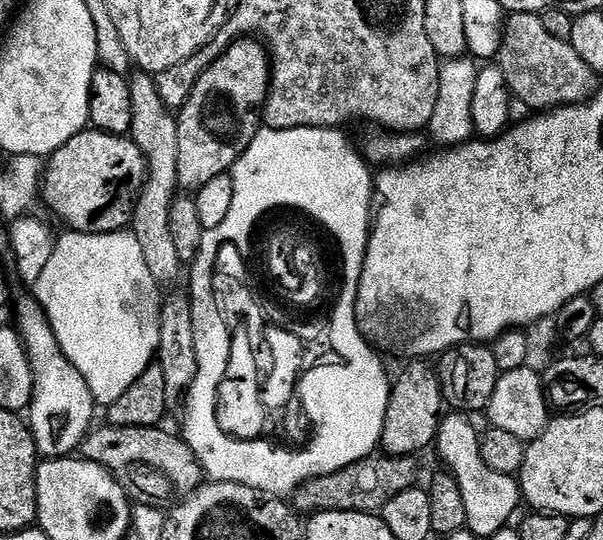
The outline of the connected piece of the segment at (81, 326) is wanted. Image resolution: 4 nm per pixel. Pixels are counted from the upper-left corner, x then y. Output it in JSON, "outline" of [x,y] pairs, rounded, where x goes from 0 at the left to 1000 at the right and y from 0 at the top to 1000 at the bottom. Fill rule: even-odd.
{"outline":[[[211,424],[191,426],[181,433],[148,433],[144,430],[111,431],[113,433],[106,435],[101,431],[98,439],[95,439],[88,478],[65,515],[63,533],[66,533],[68,544],[65,550],[68,554],[80,552],[76,574],[83,583],[85,594],[90,598],[90,609],[98,624],[100,635],[108,654],[133,678],[146,707],[151,709],[161,746],[181,748],[196,741],[219,711],[231,704],[235,693],[242,689],[245,678],[249,678],[260,661],[262,650],[267,646],[265,622],[270,617],[272,561],[275,552],[272,544],[265,546],[267,517],[262,513],[247,480],[247,469],[231,431],[212,433],[219,430],[214,430]]]}

